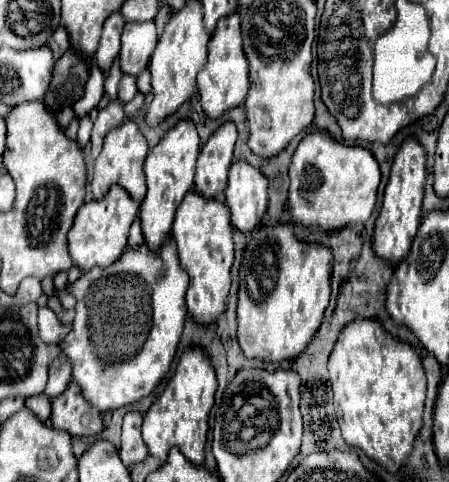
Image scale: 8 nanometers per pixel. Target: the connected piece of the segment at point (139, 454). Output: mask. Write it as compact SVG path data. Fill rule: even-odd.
M128 412L122 422L122 448L120 448L120 458L126 466L144 462L148 456L148 448L142 440L140 428L142 428L142 414Z

